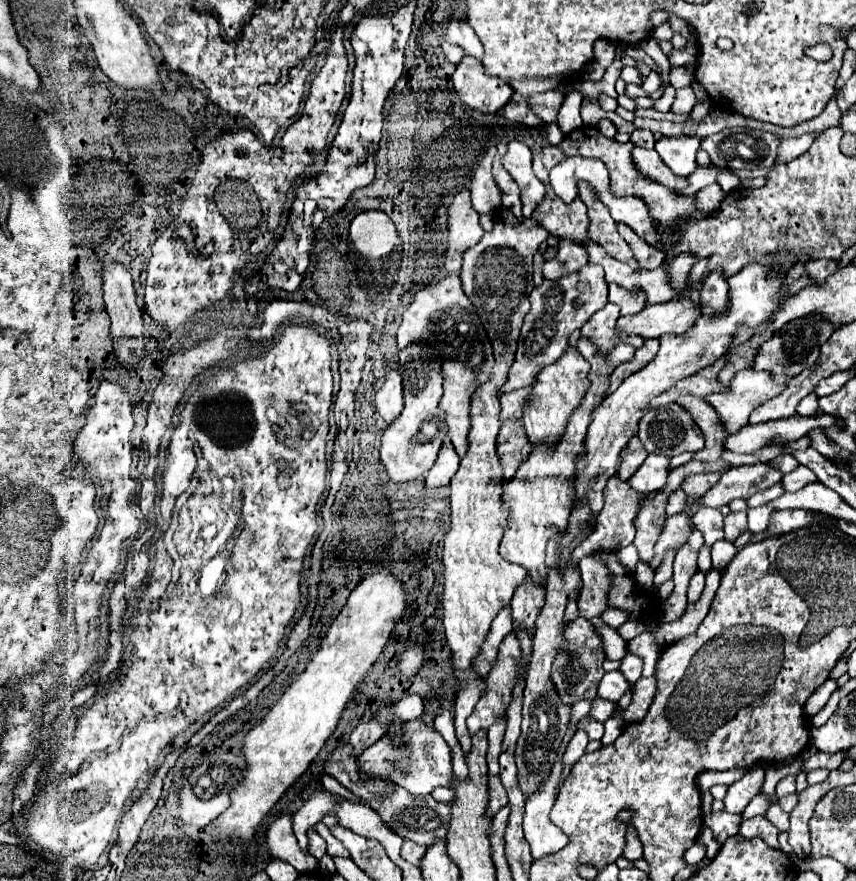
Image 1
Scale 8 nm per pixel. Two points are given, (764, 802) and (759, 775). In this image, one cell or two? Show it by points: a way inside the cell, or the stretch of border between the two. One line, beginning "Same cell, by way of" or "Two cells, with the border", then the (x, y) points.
Two cells, with the border (741, 815), (744, 812), (745, 808), (749, 805), (749, 802), (751, 802), (751, 800), (755, 796), (757, 796), (757, 794), (760, 793)

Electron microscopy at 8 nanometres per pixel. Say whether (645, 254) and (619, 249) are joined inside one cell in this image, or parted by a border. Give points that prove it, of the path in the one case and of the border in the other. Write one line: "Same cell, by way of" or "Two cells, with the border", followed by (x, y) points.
Two cells, with the border (617, 224), (619, 234), (627, 241), (627, 244), (629, 244), (629, 246), (631, 247), (634, 257), (637, 259), (637, 262), (639, 263), (640, 270)

